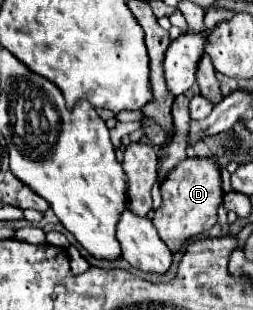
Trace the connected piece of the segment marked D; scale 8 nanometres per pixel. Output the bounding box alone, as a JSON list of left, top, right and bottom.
[153,158,223,250]

